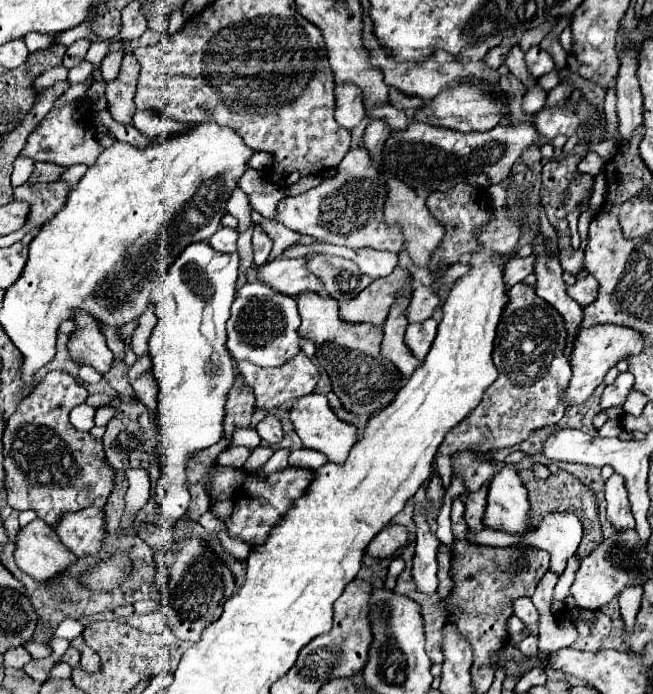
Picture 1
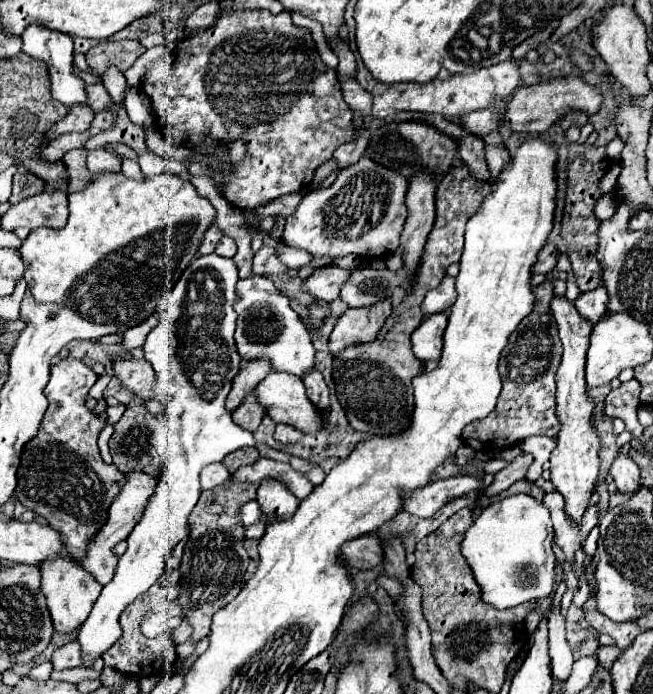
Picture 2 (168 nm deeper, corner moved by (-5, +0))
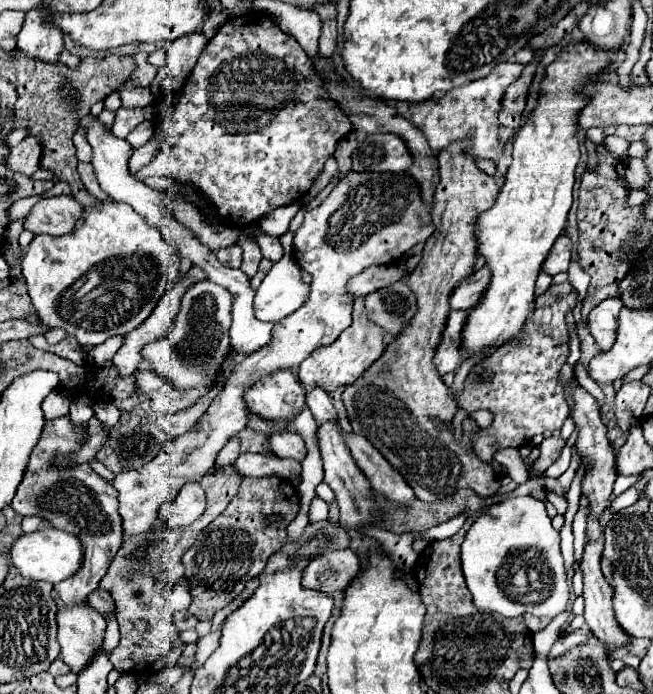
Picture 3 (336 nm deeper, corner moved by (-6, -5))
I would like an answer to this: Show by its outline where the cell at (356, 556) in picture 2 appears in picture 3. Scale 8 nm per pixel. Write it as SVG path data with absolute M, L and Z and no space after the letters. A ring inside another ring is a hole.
M335 550L311 558L307 570L303 570L303 586L333 594L345 590L345 586L359 574L359 560L353 550Z

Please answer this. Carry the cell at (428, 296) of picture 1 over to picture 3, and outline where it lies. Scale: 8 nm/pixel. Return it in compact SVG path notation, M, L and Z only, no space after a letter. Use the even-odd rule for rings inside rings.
M479 262L475 274L463 280L459 288L451 294L451 310L471 310L475 302L479 302L479 298L483 296L483 290L487 290L487 278L491 278L491 274L487 274L487 266Z

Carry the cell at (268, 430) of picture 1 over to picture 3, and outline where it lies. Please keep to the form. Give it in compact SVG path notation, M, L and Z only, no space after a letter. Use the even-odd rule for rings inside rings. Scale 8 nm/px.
M277 432L269 438L269 442L271 442L275 456L279 456L279 458L303 460L307 454L305 442L297 432Z

